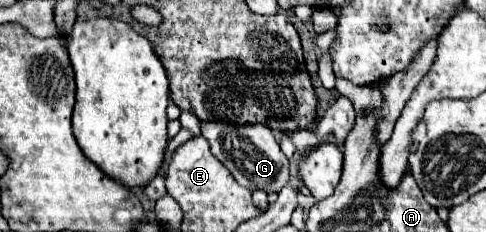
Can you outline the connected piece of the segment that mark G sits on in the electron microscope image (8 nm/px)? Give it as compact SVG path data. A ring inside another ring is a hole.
M202 122L202 136L210 142L212 154L232 172L240 186L248 190L264 190L266 194L278 192L290 178L288 172L288 158L282 154L280 146L274 140L274 132L264 126L248 126L236 128L234 124L216 124L216 122Z

